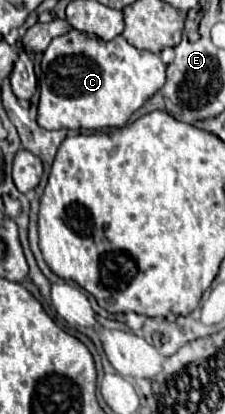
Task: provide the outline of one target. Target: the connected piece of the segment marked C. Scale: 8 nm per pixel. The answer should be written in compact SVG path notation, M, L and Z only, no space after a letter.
M80 30L54 38L42 58L38 124L44 130L120 128L166 82L166 66L154 52L138 50L122 36L104 42Z

